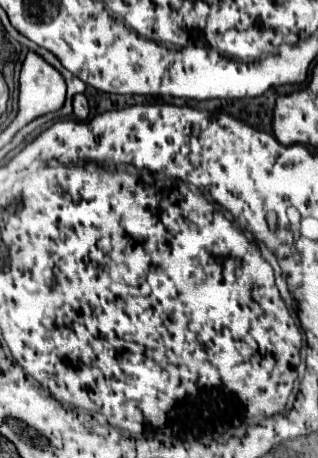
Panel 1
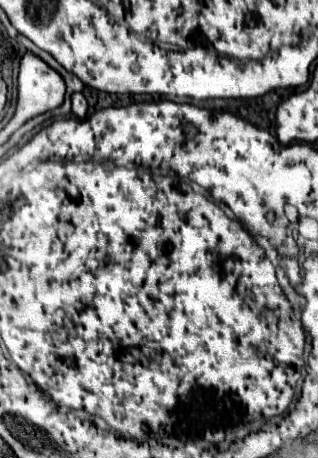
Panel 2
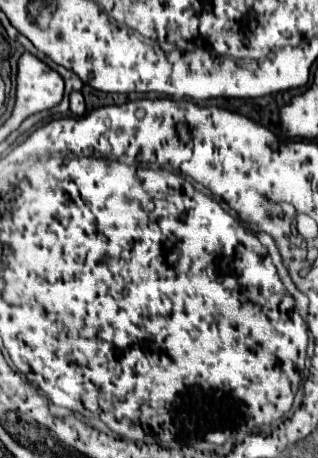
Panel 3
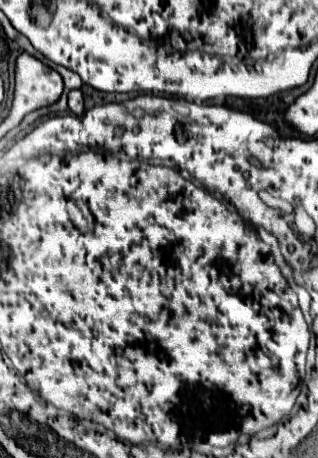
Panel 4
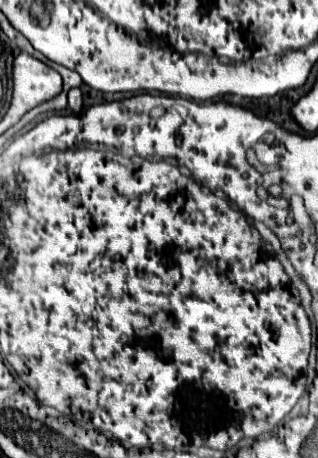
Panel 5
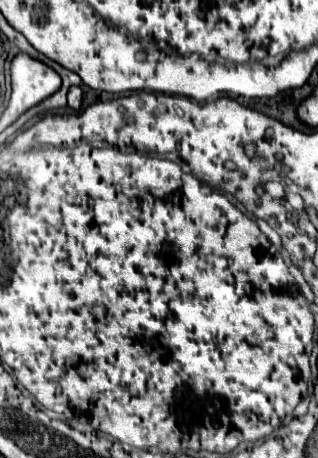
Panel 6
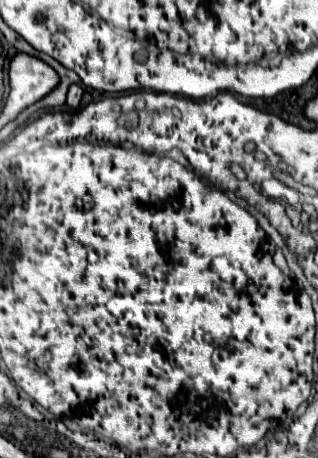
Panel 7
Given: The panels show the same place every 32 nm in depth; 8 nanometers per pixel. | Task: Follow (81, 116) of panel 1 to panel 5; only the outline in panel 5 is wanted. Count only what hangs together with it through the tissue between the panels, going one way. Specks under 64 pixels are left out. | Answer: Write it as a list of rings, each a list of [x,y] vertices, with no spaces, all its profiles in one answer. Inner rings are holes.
[[[72,88],[68,92],[68,106],[74,114],[82,112],[82,92],[80,92],[80,88]]]

